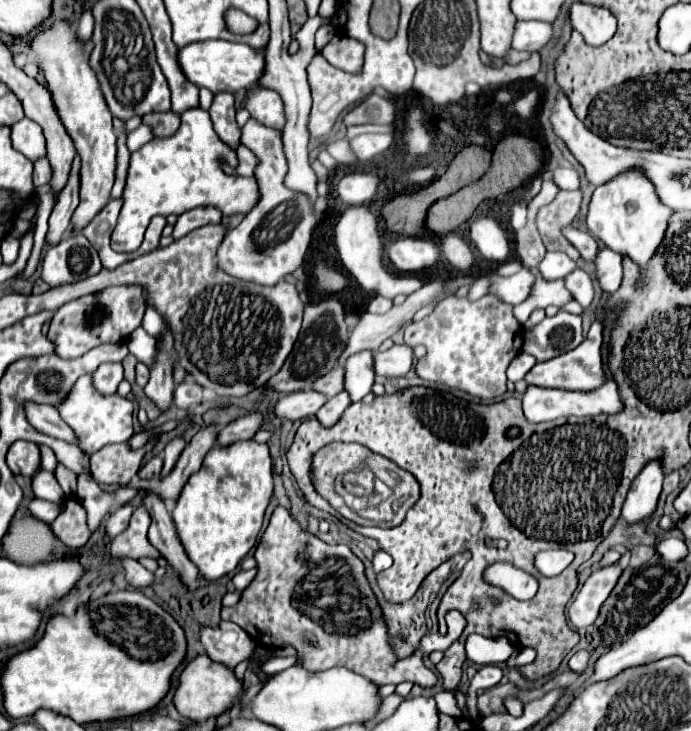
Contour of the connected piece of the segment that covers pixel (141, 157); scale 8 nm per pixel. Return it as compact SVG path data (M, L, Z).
M200 107L182 115L182 125L172 139L152 139L140 151L132 153L124 187L124 205L112 233L112 249L118 253L136 251L154 215L182 215L200 205L214 205L222 215L250 211L258 199L256 179L226 175L222 171L222 161L230 167L238 165L236 153L220 141L208 113Z

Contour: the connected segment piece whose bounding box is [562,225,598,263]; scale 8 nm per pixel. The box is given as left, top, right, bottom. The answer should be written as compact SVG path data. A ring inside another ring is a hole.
M572 225L564 227L562 233L564 233L564 237L580 251L580 257L592 263L592 259L596 257L596 251L598 251L596 239L594 239L590 233L586 233L586 231L582 231L582 229L576 229L576 227L572 227Z

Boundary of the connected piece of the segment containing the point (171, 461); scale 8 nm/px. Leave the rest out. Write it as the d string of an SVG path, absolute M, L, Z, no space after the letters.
M174 437L174 439L166 445L166 449L164 449L164 469L162 469L162 475L166 475L166 473L170 471L170 467L176 465L176 459L180 457L180 453L182 453L184 447L186 447L184 437Z

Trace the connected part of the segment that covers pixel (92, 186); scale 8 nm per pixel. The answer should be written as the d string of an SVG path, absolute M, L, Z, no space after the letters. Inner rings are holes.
M58 19L40 33L30 35L28 47L40 59L40 71L48 91L52 93L56 113L66 133L72 137L76 153L82 161L80 203L72 215L72 233L80 233L110 201L116 171L116 133L112 127L112 113L108 111L108 105L100 91L98 77L88 63L92 41L82 41L68 19Z

